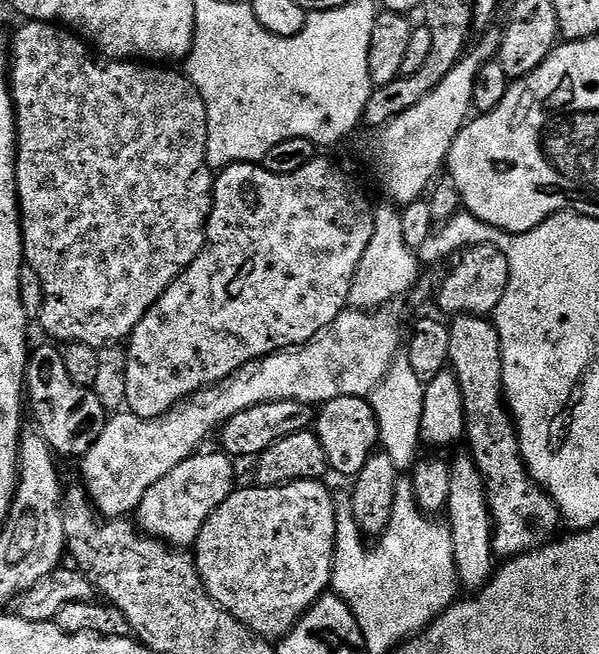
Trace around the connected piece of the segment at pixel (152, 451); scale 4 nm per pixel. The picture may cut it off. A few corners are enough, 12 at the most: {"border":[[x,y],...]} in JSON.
{"border":[[345,310],[158,418],[127,410],[79,461],[101,517],[262,402],[367,397],[401,348],[388,310]]}

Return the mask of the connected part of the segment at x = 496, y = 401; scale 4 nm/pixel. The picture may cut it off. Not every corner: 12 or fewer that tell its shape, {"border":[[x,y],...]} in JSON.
{"border":[[486,316],[448,324],[466,445],[492,550],[531,552],[562,524],[520,457],[502,346]]}

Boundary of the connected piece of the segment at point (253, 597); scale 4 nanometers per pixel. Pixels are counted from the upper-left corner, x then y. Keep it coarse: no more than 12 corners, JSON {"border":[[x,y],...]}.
{"border":[[318,480],[233,491],[194,545],[208,595],[283,638],[329,591]]}

